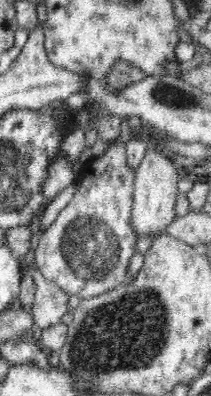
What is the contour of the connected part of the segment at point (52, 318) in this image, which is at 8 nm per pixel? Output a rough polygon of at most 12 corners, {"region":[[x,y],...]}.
{"region":[[34,263],[25,275],[36,285],[28,310],[37,331],[60,323],[69,296]]}

